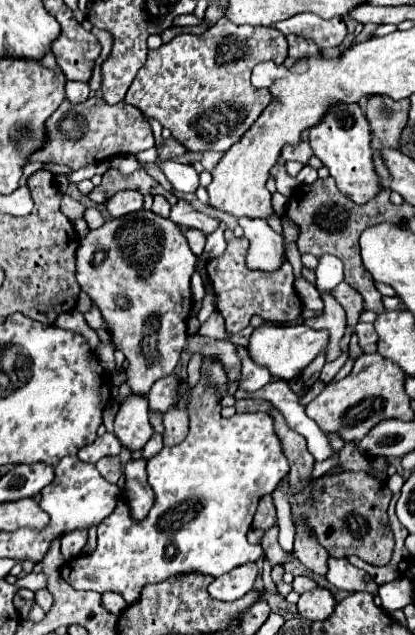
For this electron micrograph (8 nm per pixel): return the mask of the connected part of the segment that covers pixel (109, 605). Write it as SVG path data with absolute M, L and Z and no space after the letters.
M103 593L101 599L103 599L103 607L107 611L115 611L115 615L119 615L127 607L127 603L123 601L123 597L119 597L115 593Z

